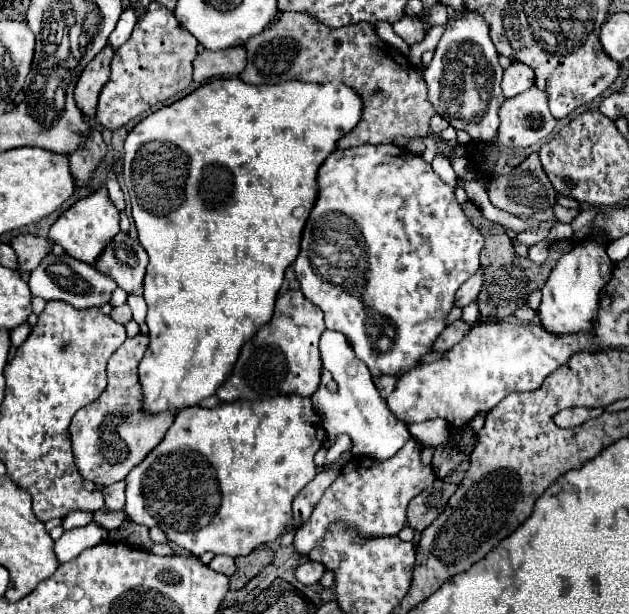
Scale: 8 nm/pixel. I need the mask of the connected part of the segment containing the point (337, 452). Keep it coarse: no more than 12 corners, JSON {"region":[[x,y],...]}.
{"region":[[345,434],[337,436],[327,452],[327,462],[339,458],[351,448],[351,440]]}

